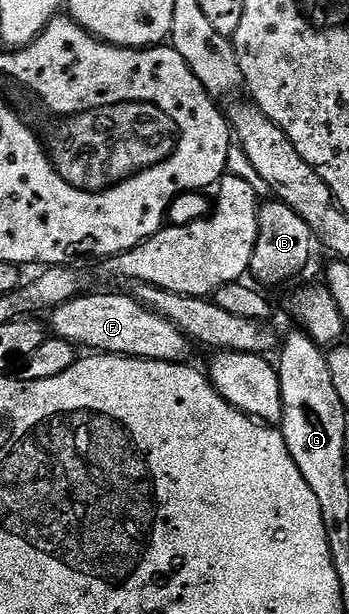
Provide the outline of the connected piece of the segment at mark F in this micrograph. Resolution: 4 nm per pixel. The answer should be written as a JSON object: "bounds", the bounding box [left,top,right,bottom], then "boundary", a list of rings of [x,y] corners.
{"bounds":[48,292,191,364],"boundary":[[[97,292],[94,296],[80,294],[48,313],[48,327],[56,339],[71,342],[81,350],[89,348],[85,350],[97,354],[130,356],[172,364],[188,361],[191,344],[187,337],[170,320],[157,312],[150,312],[140,300],[129,296],[120,296],[117,292]]]}

